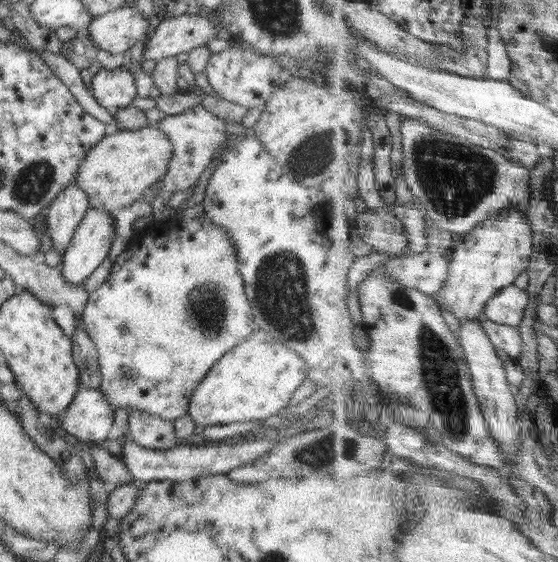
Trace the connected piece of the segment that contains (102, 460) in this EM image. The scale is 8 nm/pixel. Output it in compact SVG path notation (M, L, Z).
M100 445L90 451L94 460L95 477L107 486L127 485L133 481L133 476L128 472L122 459L100 447Z

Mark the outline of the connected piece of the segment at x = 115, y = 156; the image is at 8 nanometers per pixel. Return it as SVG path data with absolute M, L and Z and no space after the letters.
M149 122L149 124L147 124L144 128L133 131L110 130L108 134L102 137L102 140L99 140L99 143L91 146L88 156L84 156L84 160L80 162L76 176L72 182L73 184L77 184L85 192L85 194L88 195L91 208L97 208L98 210L105 210L106 212L115 214L119 209L132 204L135 200L144 198L142 197L145 196L144 194L149 194L150 191L153 190L151 186L156 184L160 178L164 178L168 168L168 163L170 163L170 158L172 158L171 142L167 139L166 133L157 128L155 124L156 123L154 122Z

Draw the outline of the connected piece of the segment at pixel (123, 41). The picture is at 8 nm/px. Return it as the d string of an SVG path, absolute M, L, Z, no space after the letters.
M126 6L106 15L96 17L90 26L86 29L89 38L93 40L93 44L100 50L109 54L124 54L129 52L129 49L138 42L147 38L146 32L150 30L149 19L146 20L142 14L138 12L135 6Z

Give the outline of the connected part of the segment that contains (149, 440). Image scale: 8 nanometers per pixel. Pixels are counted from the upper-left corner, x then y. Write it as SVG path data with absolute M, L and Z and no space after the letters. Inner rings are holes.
M132 411L128 415L129 438L144 448L168 450L178 444L174 422L164 421L144 411Z

